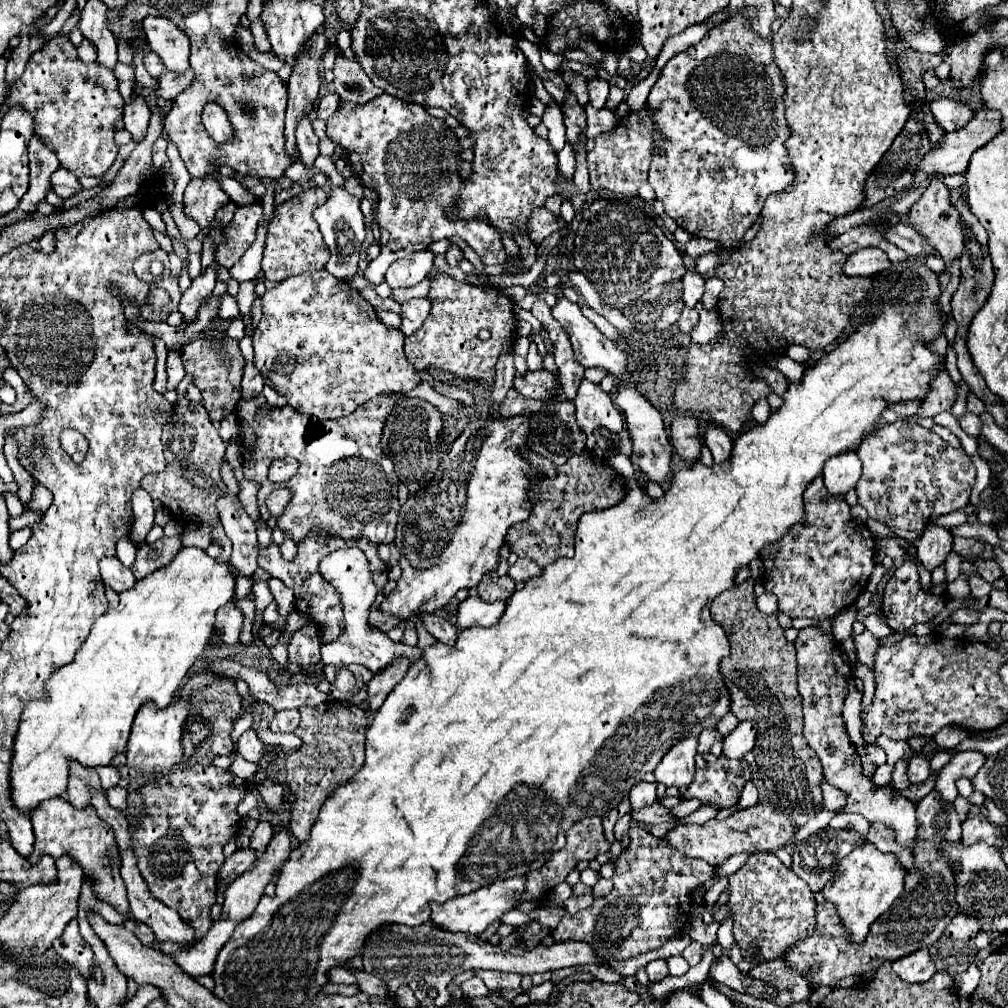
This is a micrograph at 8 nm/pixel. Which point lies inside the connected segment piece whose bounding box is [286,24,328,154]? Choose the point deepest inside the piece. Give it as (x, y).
(304, 84)

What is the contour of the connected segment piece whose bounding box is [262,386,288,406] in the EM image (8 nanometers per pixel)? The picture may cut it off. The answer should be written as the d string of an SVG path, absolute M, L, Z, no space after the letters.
M264 386L262 394L266 396L266 400L268 400L272 406L286 406L286 404L288 404L286 398L284 398L282 394L278 394L278 392L276 392L274 388L270 388L270 386Z

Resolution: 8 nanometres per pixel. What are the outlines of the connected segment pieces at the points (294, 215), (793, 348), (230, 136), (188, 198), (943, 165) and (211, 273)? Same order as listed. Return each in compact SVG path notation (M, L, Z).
M306 188L302 194L282 202L276 208L274 218L268 224L266 248L264 248L264 258L262 258L262 272L268 282L276 284L280 280L286 280L288 276L322 270L326 266L330 252L322 240L318 224L312 216L314 208L318 208L326 202L326 196L328 196L328 192L324 188Z
M790 345L787 348L786 355L804 366L807 366L807 362L810 360L808 349L800 345Z
M214 102L206 104L206 108L202 110L202 122L204 122L208 136L212 136L212 140L218 146L234 140L234 130L232 130L230 118L226 116L226 110L220 104L214 104Z
M214 168L212 172L206 172L204 178L192 178L184 192L184 214L196 220L202 230L210 226L216 210L230 202L230 196L222 190L216 174L218 170Z
M980 110L964 128L960 128L958 132L950 132L950 134L944 134L944 138L934 144L930 148L930 152L922 158L922 164L920 168L916 168L914 172L914 178L912 178L912 186L920 186L922 182L942 174L942 176L954 176L954 174L964 174L966 168L968 168L968 162L970 162L970 156L980 148L984 146L988 140L992 140L996 134L1000 132L1000 114L994 112L994 110Z
M214 258L214 262L212 262L204 272L200 272L200 276L198 276L198 278L192 282L192 286L184 292L184 296L182 296L180 304L178 304L178 310L188 318L188 322L196 318L196 312L198 312L200 304L202 304L202 302L210 296L210 292L214 290L218 268L220 268L220 264L218 264L218 260Z

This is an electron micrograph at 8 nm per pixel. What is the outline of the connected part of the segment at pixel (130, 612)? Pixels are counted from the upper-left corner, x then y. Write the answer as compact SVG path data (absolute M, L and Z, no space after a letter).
M182 546L182 548L176 552L174 560L172 560L168 566L164 566L164 568L152 572L150 576L138 580L132 590L126 590L126 592L120 594L120 606L114 608L114 610L106 610L106 612L94 622L94 626L92 626L92 630L90 630L86 642L82 644L82 648L80 648L78 654L76 654L76 660L74 660L72 664L68 664L68 666L58 668L58 672L54 672L54 676L52 676L50 682L46 684L46 690L48 690L48 694L50 694L48 702L34 700L34 702L30 702L30 704L24 708L24 712L22 712L22 722L20 722L16 740L14 740L14 756L12 756L12 768L10 768L10 784L12 784L12 796L14 796L16 808L20 808L20 810L34 810L34 808L36 808L42 800L46 800L46 798L64 796L64 794L66 794L66 782L68 782L68 764L66 764L68 760L78 760L78 762L84 764L84 766L100 766L100 764L110 764L116 754L120 754L120 752L126 750L126 742L128 742L128 736L130 736L130 726L132 726L132 720L134 720L138 708L140 708L144 702L148 702L148 700L156 702L156 706L160 706L160 708L168 706L168 704L174 700L174 696L176 696L176 692L178 692L178 688L180 688L184 676L188 674L190 666L202 656L202 652L204 652L204 648L206 648L206 644L208 644L210 632L214 630L216 610L222 608L224 604L228 604L228 602L232 600L232 596L234 596L234 584L236 584L236 578L234 578L234 574L232 574L232 564L230 564L230 562L218 562L216 558L208 556L206 550L202 550L202 548Z

